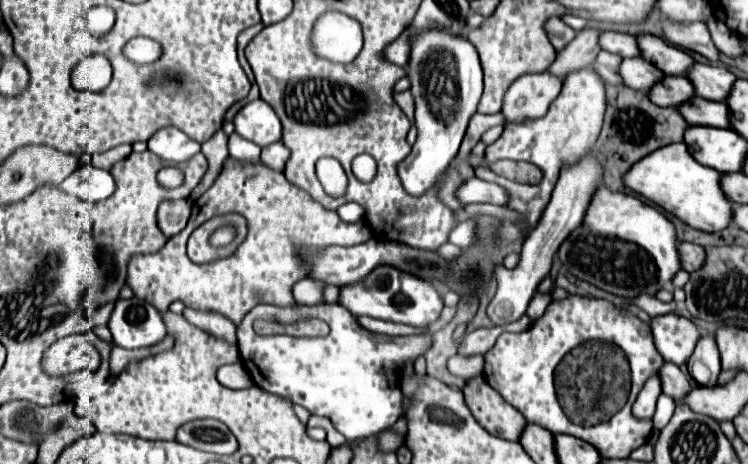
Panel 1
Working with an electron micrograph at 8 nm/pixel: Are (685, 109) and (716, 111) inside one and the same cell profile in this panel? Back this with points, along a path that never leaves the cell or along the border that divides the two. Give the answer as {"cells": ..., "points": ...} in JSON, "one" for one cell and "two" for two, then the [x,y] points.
{"cells":"one","points":[[700,119]]}

